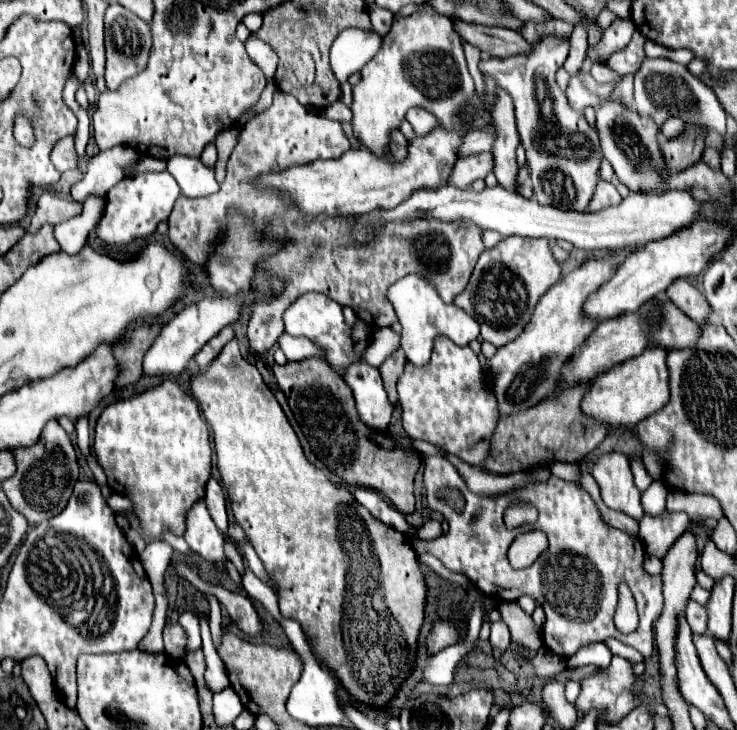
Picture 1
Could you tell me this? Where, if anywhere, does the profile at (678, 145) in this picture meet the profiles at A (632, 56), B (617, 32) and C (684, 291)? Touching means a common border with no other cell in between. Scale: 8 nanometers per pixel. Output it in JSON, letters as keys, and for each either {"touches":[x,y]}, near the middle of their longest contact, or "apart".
{"A":"apart","B":"apart","C":"apart"}

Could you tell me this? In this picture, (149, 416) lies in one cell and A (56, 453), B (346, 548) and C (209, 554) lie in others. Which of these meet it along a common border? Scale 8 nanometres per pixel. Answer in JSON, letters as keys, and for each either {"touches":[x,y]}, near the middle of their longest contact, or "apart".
{"A":"apart","B":{"touches":[199,409]},"C":{"touches":[185,514]}}

